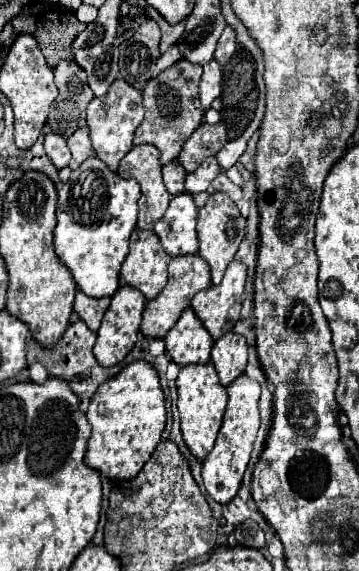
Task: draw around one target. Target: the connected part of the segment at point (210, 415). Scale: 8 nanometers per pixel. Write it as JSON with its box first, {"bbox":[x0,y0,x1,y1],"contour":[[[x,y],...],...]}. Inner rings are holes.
{"bbox":[176,362,228,460],"contour":[[[212,362],[182,366],[176,378],[176,386],[178,386],[178,410],[180,410],[184,442],[198,460],[204,460],[208,452],[212,450],[216,442],[216,434],[222,424],[222,416],[224,416],[226,402],[228,402],[226,388],[218,382]]]}

